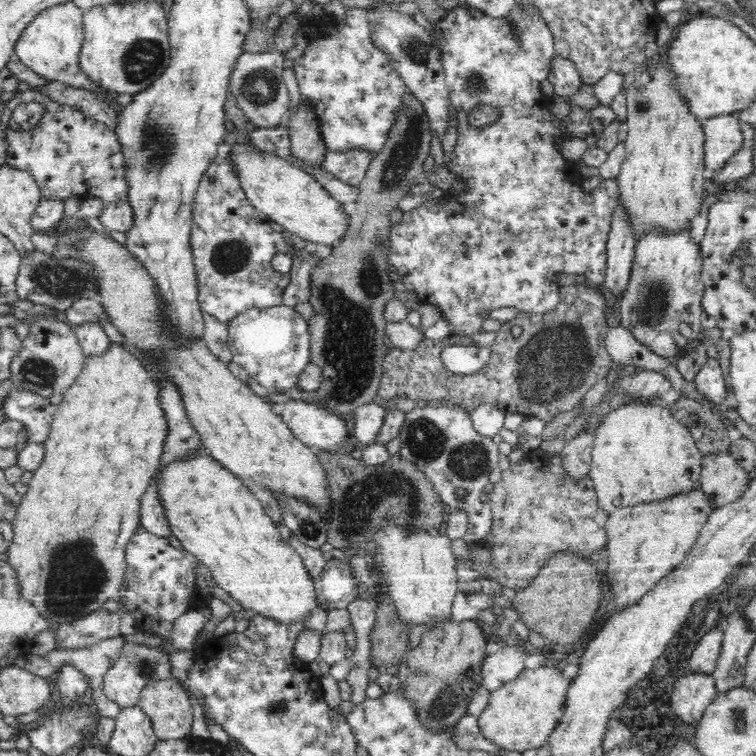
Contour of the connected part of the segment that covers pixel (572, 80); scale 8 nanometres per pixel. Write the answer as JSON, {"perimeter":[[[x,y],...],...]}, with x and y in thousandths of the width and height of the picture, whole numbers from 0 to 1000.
{"perimeter":[[[734,71],[728,83],[725,108],[731,111],[734,124],[751,135],[751,127],[766,122],[771,111],[762,83],[751,75]]]}

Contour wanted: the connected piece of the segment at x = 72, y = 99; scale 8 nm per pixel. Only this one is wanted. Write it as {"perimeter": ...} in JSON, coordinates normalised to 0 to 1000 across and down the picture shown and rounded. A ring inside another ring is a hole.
{"perimeter":[[[74,106],[63,108],[58,116],[49,119],[79,138],[93,139],[108,147],[114,153],[142,164],[147,171],[156,164],[155,146],[124,120],[90,114]]]}

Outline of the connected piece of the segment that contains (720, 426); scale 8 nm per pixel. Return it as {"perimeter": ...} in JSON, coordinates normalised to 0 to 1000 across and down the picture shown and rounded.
{"perimeter":[[[905,524],[894,529],[886,541],[913,569],[930,602],[964,595],[971,575],[963,570],[960,558],[944,546],[942,538]]]}

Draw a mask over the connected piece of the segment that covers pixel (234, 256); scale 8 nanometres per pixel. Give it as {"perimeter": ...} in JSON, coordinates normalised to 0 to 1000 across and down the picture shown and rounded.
{"perimeter":[[[294,189],[267,239],[263,241],[255,274],[255,299],[251,320],[257,332],[257,351],[262,358],[262,397],[267,413],[288,421],[291,426],[304,423],[331,409],[345,409],[373,402],[373,392],[382,374],[382,361],[370,361],[360,353],[360,341],[370,333],[382,336],[380,317],[360,303],[357,291],[347,288],[329,269],[319,241],[311,233],[310,222],[300,209],[304,198],[302,190]]]}

